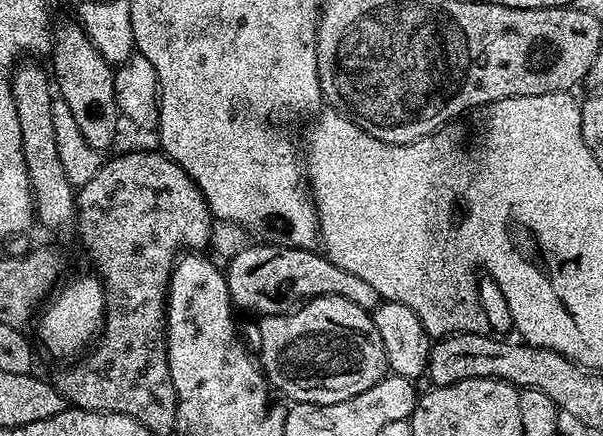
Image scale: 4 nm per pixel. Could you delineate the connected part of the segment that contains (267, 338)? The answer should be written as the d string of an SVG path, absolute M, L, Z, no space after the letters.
M318 296L300 303L290 312L282 312L279 316L265 316L258 322L258 363L268 385L276 393L284 392L289 398L288 401L301 404L345 402L345 398L353 398L361 394L361 390L369 390L369 386L382 380L388 371L385 346L381 346L381 334L377 334L377 326L371 320L371 312L357 306L357 302L349 302L349 298Z

